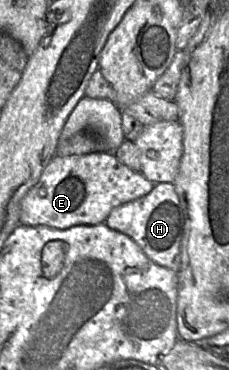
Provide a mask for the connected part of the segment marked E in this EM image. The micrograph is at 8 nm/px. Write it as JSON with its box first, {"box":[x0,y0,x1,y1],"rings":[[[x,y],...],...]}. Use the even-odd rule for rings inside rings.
{"box":[20,152,155,230],"rings":[[[113,152],[55,155],[37,184],[23,197],[20,223],[61,230],[78,225],[103,224],[114,208],[147,195],[155,184],[140,172],[124,165]]]}

